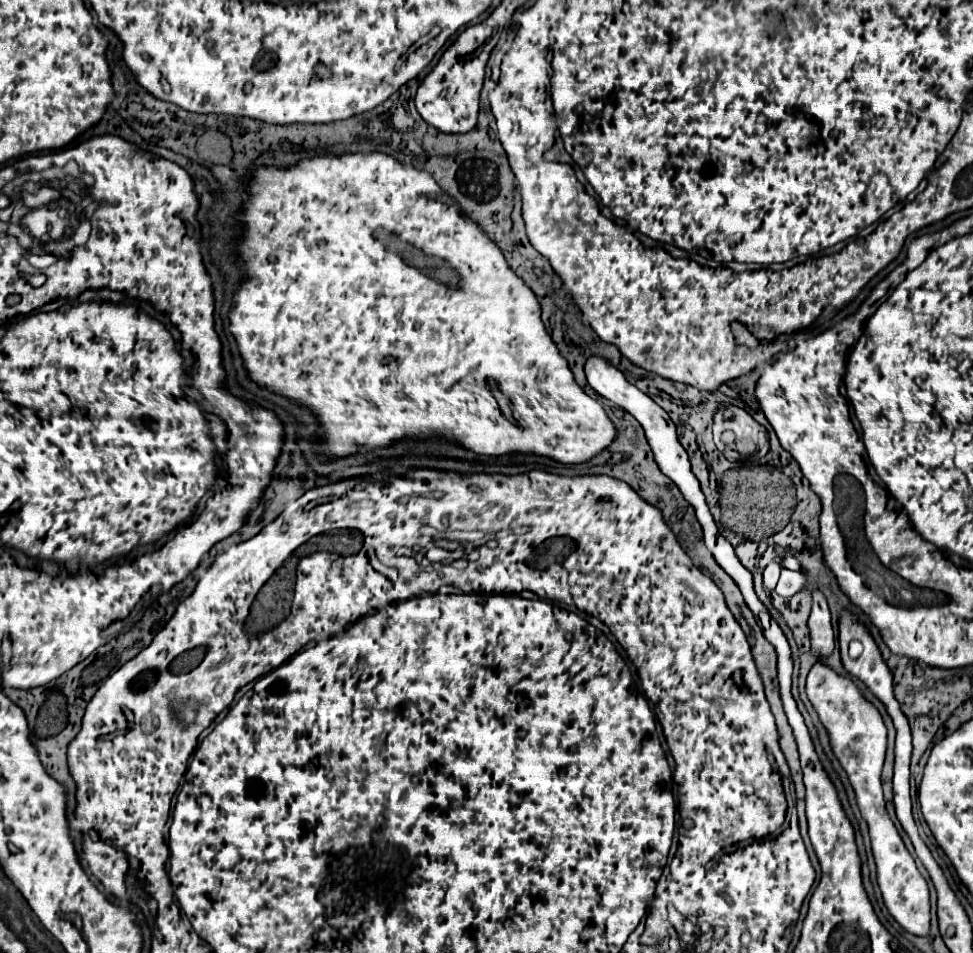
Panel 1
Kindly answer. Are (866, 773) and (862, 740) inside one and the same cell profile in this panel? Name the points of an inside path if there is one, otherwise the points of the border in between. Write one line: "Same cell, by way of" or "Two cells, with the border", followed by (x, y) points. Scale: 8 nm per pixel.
Same cell, by way of (867, 756)

